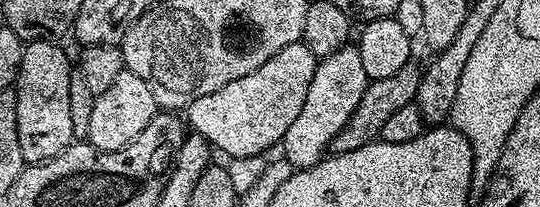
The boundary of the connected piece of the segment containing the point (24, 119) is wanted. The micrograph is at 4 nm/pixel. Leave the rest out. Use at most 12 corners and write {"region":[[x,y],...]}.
{"region":[[31,41],[16,82],[20,147],[75,140],[72,66],[62,45]]}

